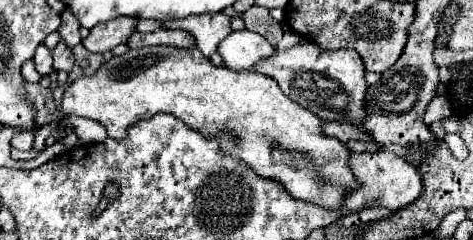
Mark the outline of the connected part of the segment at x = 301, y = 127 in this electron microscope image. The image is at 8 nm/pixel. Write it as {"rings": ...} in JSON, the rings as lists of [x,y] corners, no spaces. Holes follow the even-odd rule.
{"rings":[[[145,47],[121,57],[111,57],[93,77],[79,77],[71,83],[65,89],[61,107],[65,115],[99,121],[113,139],[125,139],[127,127],[141,119],[169,113],[187,121],[185,125],[201,135],[221,135],[221,151],[225,155],[233,155],[263,179],[279,181],[291,197],[331,211],[341,209],[349,191],[355,191],[359,185],[347,163],[351,155],[347,145],[325,135],[323,121],[291,101],[275,79],[259,73],[233,73],[227,67],[215,67],[197,47]],[[273,149],[287,151],[291,159],[273,161]],[[299,157],[305,159],[305,165],[297,165]]]}

